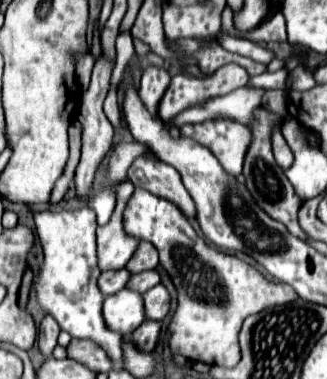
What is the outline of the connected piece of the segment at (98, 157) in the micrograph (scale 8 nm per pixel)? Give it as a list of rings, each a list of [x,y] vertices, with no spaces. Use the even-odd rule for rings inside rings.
[[[100,51],[96,63],[94,63],[94,71],[92,71],[92,81],[88,91],[82,95],[82,103],[78,107],[78,115],[76,119],[82,123],[82,157],[80,163],[76,167],[76,195],[84,197],[84,191],[92,191],[96,173],[100,171],[100,163],[106,159],[108,151],[112,149],[112,137],[114,137],[114,127],[112,123],[106,119],[104,111],[102,111],[102,103],[104,97],[108,93],[108,85],[110,85],[110,77],[114,71],[114,61],[106,61],[104,51]]]

